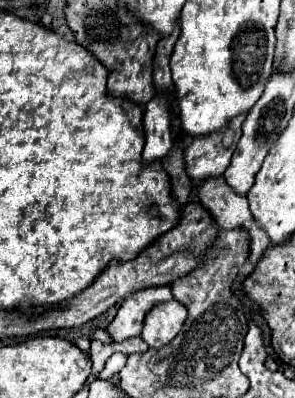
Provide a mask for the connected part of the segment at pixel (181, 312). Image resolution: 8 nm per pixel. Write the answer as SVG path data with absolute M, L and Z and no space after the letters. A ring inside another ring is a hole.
M175 299L163 305L155 305L145 315L141 337L149 347L165 347L183 329L185 319L187 319L187 309L183 303Z

